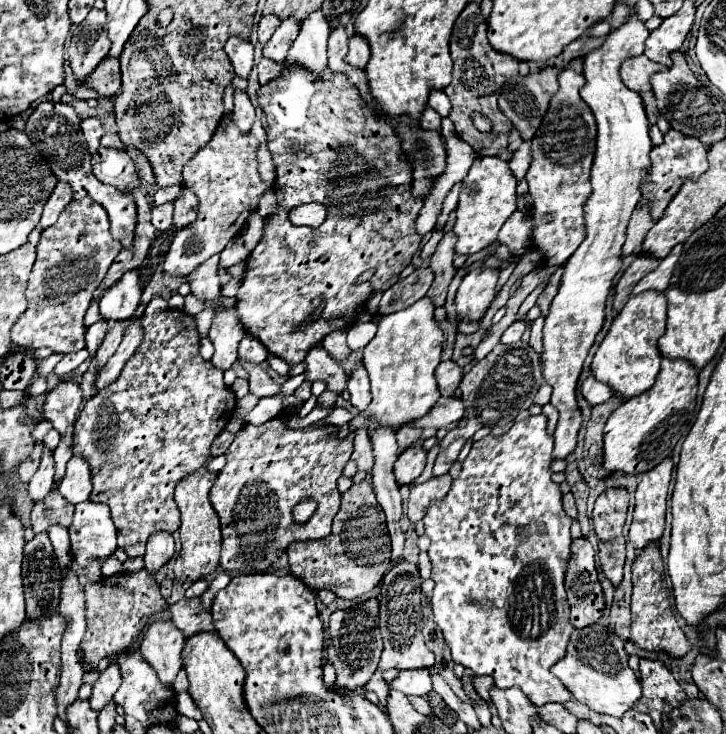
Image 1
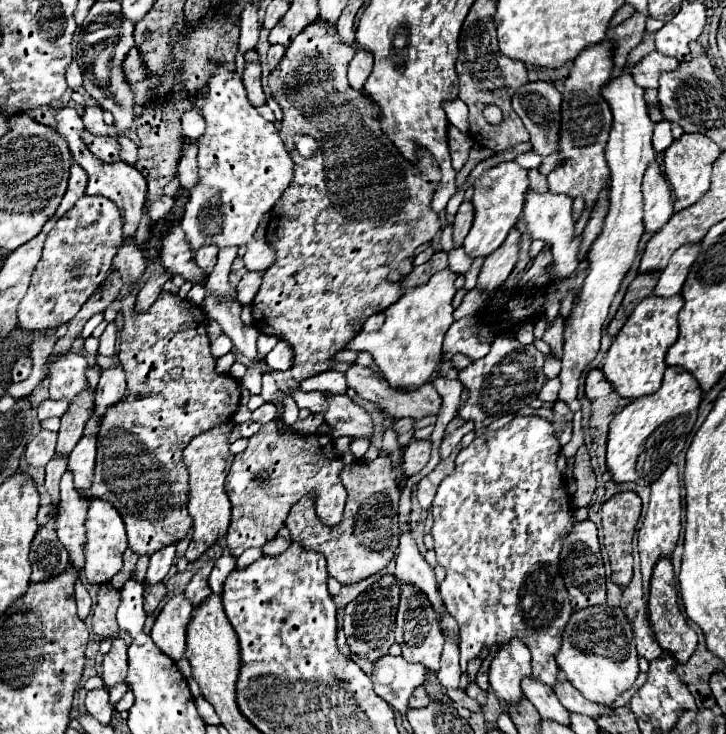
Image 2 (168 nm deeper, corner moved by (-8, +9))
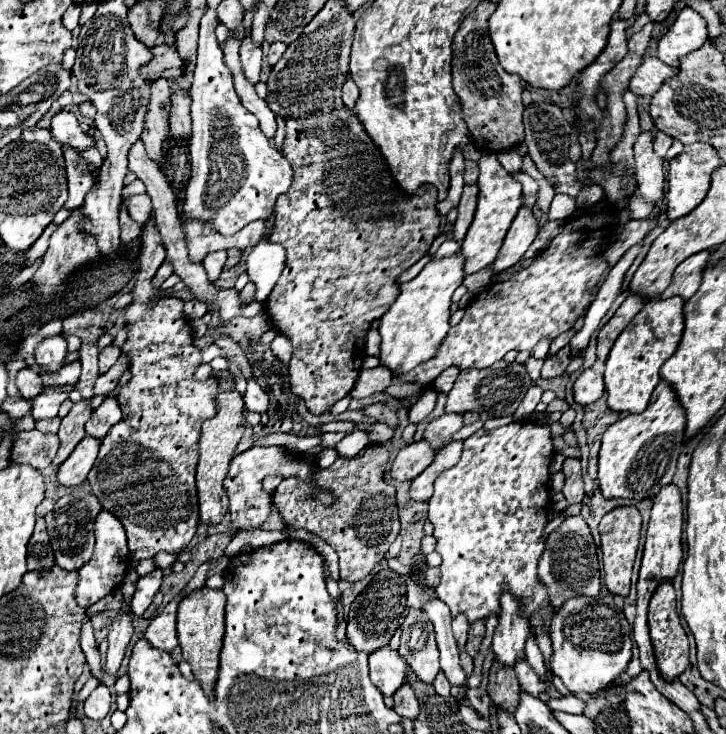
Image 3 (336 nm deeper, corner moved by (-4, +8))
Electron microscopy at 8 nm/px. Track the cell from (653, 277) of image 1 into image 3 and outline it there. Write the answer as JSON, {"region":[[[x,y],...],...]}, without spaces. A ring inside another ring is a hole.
{"region":[[[700,251],[688,259],[684,259],[676,267],[676,271],[672,275],[672,283],[666,287],[666,291],[660,295],[660,299],[668,299],[674,295],[690,299],[696,293],[696,289],[700,287],[702,269],[704,269],[706,261],[708,261],[708,251]]]}

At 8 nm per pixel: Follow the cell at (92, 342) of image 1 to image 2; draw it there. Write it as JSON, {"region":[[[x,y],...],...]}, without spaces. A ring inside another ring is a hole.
{"region":[[[110,322],[108,328],[104,330],[104,334],[100,336],[98,354],[102,354],[102,356],[114,356],[116,354],[116,326],[114,326],[114,322]]]}

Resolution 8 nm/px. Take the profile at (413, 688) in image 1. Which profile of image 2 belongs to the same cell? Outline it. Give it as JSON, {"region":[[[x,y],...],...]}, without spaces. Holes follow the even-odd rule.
{"region":[[[382,656],[374,662],[372,684],[378,696],[382,696],[398,712],[406,712],[406,704],[414,688],[426,680],[426,668],[422,664],[406,662],[402,656]]]}

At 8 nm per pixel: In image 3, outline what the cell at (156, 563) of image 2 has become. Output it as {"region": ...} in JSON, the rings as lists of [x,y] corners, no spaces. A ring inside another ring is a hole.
{"region":[[[154,569],[152,573],[138,579],[136,593],[130,603],[130,609],[134,615],[142,615],[146,611],[146,607],[152,603],[154,595],[156,595],[156,591],[160,589],[160,583],[162,583],[162,569]]]}

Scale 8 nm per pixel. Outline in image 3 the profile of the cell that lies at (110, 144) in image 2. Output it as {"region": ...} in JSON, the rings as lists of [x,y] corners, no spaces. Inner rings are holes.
{"region":[[[64,109],[52,117],[50,131],[52,131],[52,137],[56,137],[58,143],[80,149],[80,151],[86,151],[86,149],[96,145],[96,139],[80,129],[76,115],[70,113],[70,111],[64,111]]]}

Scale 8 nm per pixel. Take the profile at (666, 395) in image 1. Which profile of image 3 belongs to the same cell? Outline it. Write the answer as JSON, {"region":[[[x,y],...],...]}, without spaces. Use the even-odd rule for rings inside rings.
{"region":[[[660,381],[642,413],[628,413],[612,423],[602,435],[598,459],[598,483],[606,499],[646,499],[654,497],[662,485],[672,481],[676,459],[684,443],[684,409],[676,405],[676,393],[668,381]]]}

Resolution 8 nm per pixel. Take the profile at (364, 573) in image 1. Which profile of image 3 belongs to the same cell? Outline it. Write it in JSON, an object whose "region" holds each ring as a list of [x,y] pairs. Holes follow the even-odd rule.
{"region":[[[370,445],[370,447],[362,449],[360,455],[352,457],[352,459],[338,457],[332,467],[320,469],[320,473],[316,473],[316,485],[320,485],[322,489],[328,489],[336,495],[336,503],[332,507],[324,507],[318,501],[314,501],[310,497],[312,485],[298,481],[298,479],[284,479],[274,493],[274,507],[278,509],[284,525],[288,525],[290,529],[308,529],[308,531],[316,533],[320,539],[324,539],[338,553],[338,557],[340,557],[340,579],[342,581],[356,583],[356,581],[364,579],[384,559],[384,555],[388,553],[388,547],[394,543],[394,539],[400,531],[396,491],[392,485],[388,485],[384,481],[386,463],[388,463],[386,447],[384,445]]]}

